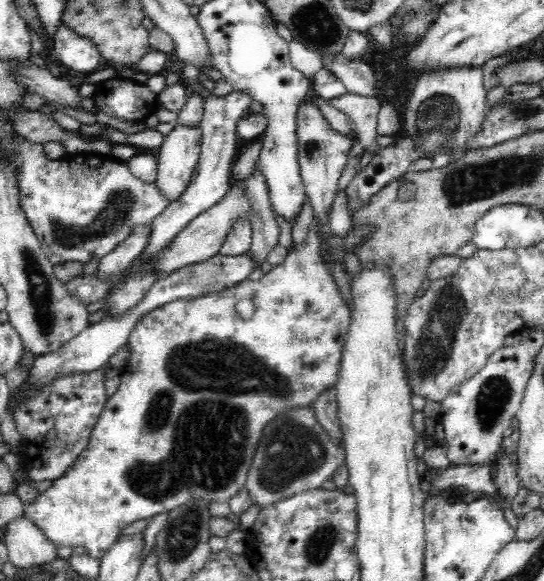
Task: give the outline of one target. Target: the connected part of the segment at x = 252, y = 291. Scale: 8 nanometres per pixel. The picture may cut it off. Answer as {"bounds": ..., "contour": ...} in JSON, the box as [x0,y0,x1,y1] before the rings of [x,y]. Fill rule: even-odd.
{"bounds":[23,223,351,562],"contour":[[[314,223],[309,229],[306,241],[302,244],[295,244],[284,261],[280,265],[274,266],[258,281],[251,281],[247,278],[233,287],[222,289],[222,291],[204,293],[200,297],[182,297],[182,299],[164,303],[162,307],[148,311],[146,315],[142,315],[136,321],[136,325],[130,331],[127,339],[130,355],[125,361],[124,367],[120,368],[120,384],[117,391],[110,399],[106,400],[106,405],[102,408],[102,431],[90,433],[88,445],[81,451],[77,460],[66,469],[66,473],[53,480],[49,489],[40,493],[34,501],[23,502],[24,516],[36,524],[56,547],[82,546],[90,558],[100,562],[107,549],[110,549],[110,546],[117,541],[118,533],[122,527],[132,523],[132,521],[149,519],[163,512],[168,513],[175,507],[186,505],[192,499],[227,502],[245,487],[255,449],[263,436],[263,429],[267,423],[270,423],[276,415],[285,415],[288,410],[295,407],[312,408],[312,404],[324,390],[335,389],[339,361],[342,357],[343,345],[346,343],[347,329],[351,324],[351,309],[346,305],[341,290],[338,289],[332,275],[322,264],[322,259],[318,254],[321,245],[320,225]],[[242,299],[250,300],[254,304],[254,313],[248,320],[244,320],[236,314],[236,303]]]}

